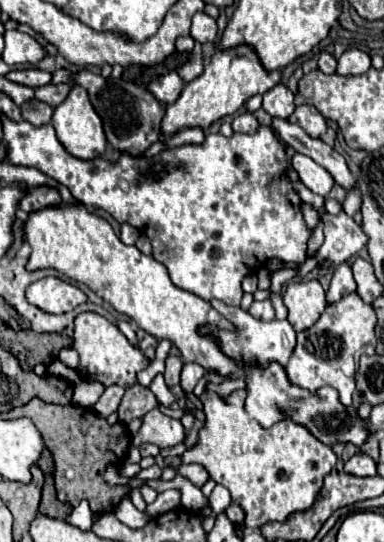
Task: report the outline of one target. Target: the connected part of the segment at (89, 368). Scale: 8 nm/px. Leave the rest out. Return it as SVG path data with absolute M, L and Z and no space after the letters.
M79 313L75 317L73 347L79 353L79 375L87 381L99 381L105 387L131 387L135 385L135 375L149 365L149 359L145 361L145 355L127 343L125 335L117 329L117 325L97 313Z

